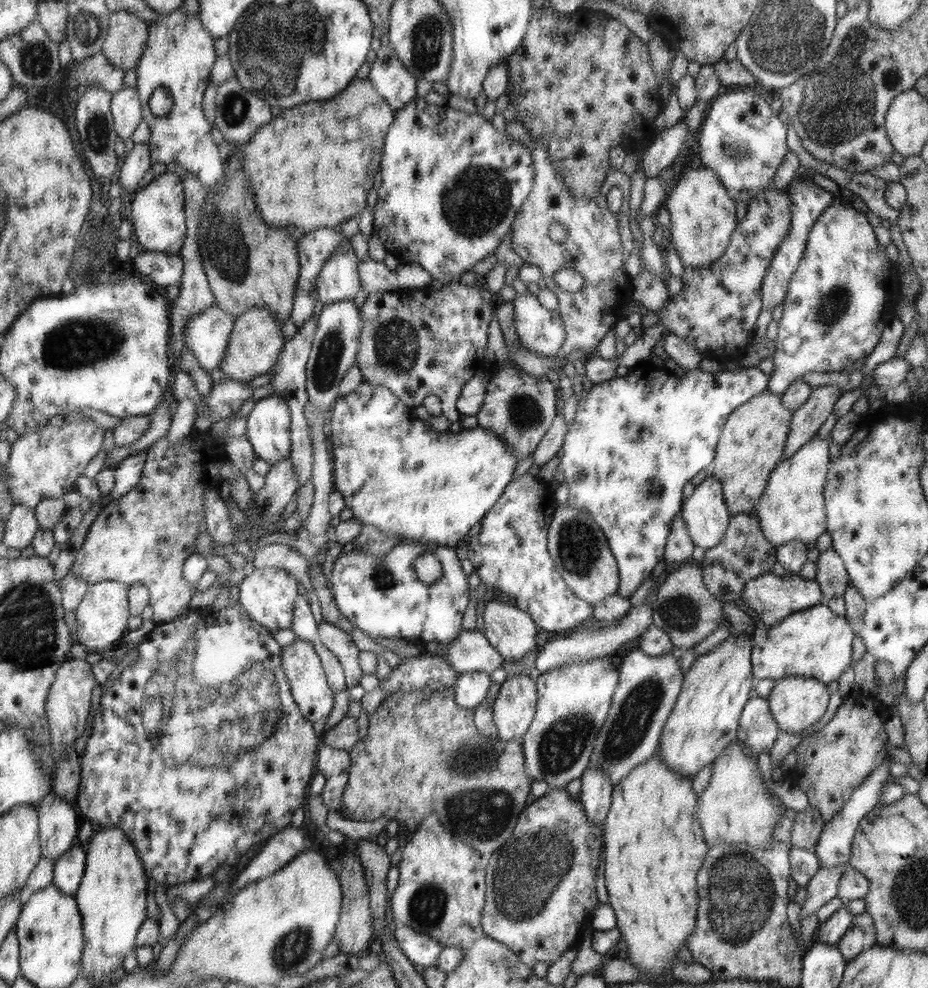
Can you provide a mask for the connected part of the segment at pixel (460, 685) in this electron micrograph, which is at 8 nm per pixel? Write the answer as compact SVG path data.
M465 672L456 679L453 690L456 691L456 701L460 706L475 709L486 698L488 688L493 681L485 672Z

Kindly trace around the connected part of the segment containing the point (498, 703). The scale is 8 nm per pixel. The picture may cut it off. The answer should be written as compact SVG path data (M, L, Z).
M521 674L507 678L491 704L497 736L504 741L521 741L537 712L536 681Z

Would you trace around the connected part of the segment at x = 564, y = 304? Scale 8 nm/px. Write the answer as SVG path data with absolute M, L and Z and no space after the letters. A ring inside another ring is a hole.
M515 119L505 126L505 132L510 138L530 146L536 176L533 180L533 190L526 197L524 204L518 211L518 220L514 223L509 238L511 248L528 264L537 266L542 271L543 286L548 287L558 299L557 313L563 320L566 336L563 347L559 350L559 357L565 358L570 352L584 352L585 359L595 355L598 342L615 328L620 320L620 310L627 306L630 294L630 278L624 272L624 248L618 234L618 218L606 205L606 194L617 186L623 192L620 207L622 213L628 213L630 198L630 181L635 177L630 168L609 169L608 176L596 196L592 198L578 198L569 190L565 179L557 176L557 166L553 166L553 159L549 157L548 142L541 138L533 138L520 119ZM551 224L562 224L568 230L568 238L561 244L549 237ZM563 268L573 268L582 275L585 285L578 292L566 292L558 288L553 281L553 274Z

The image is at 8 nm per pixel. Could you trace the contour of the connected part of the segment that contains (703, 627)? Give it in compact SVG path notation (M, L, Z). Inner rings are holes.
M695 563L686 564L665 578L658 588L651 617L653 625L667 631L673 645L684 651L695 647L710 635L710 632L714 632L722 622L724 614L717 596L710 592L704 582L704 571Z

